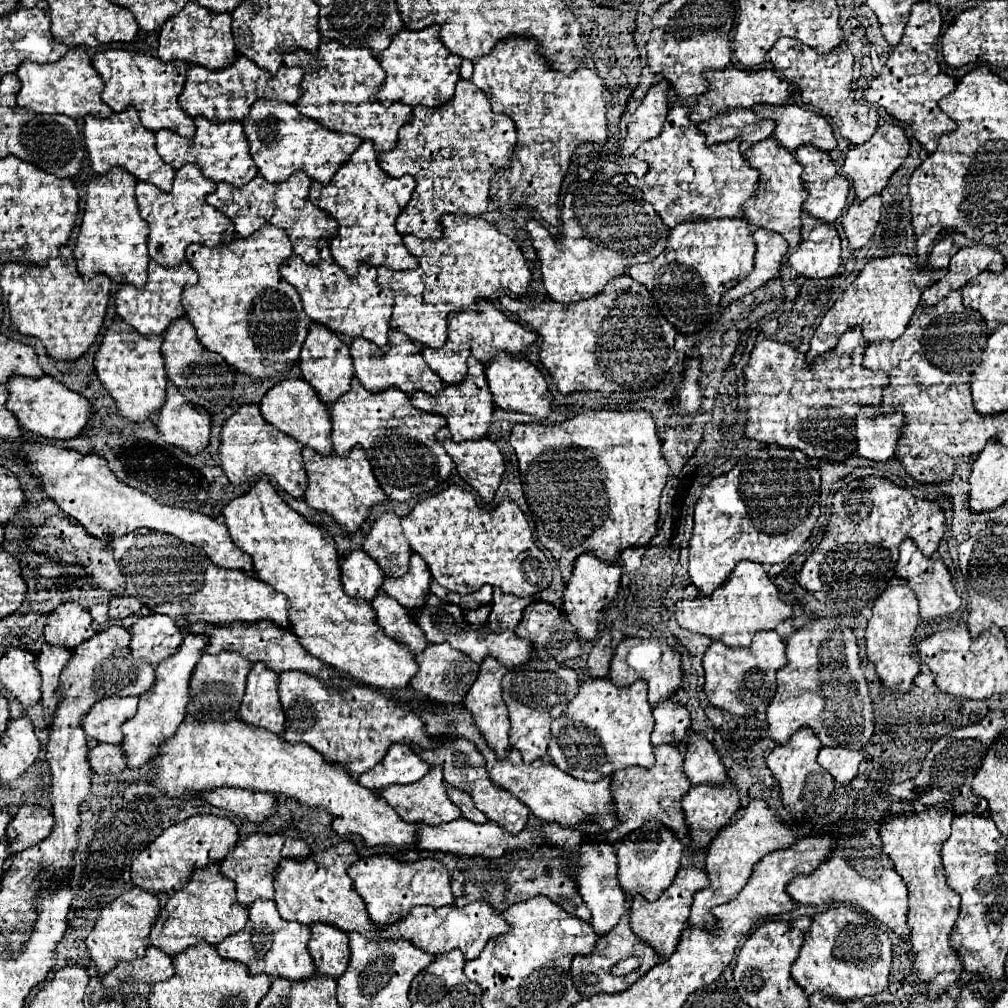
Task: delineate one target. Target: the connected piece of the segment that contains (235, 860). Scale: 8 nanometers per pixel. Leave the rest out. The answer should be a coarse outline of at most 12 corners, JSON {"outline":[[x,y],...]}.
{"outline":[[250,833],[220,861],[238,901],[274,897],[274,867],[304,859],[302,839]]}

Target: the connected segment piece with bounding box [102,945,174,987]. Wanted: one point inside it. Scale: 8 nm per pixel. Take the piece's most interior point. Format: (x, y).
(155, 966)

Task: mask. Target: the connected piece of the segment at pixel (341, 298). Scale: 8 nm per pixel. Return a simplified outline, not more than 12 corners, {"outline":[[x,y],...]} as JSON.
{"outline":[[292,255],[280,275],[306,315],[388,345],[392,291],[376,267]]}

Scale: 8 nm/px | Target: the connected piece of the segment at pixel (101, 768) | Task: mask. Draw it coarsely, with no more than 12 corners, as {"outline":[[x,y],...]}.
{"outline":[[100,743],[88,753],[98,775],[116,775],[126,769],[120,745]]}

